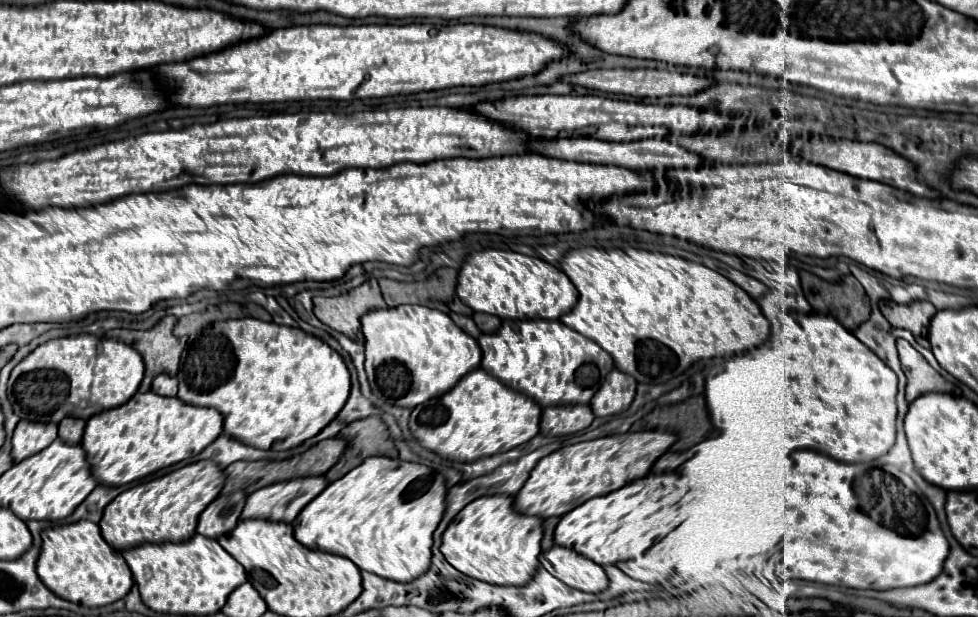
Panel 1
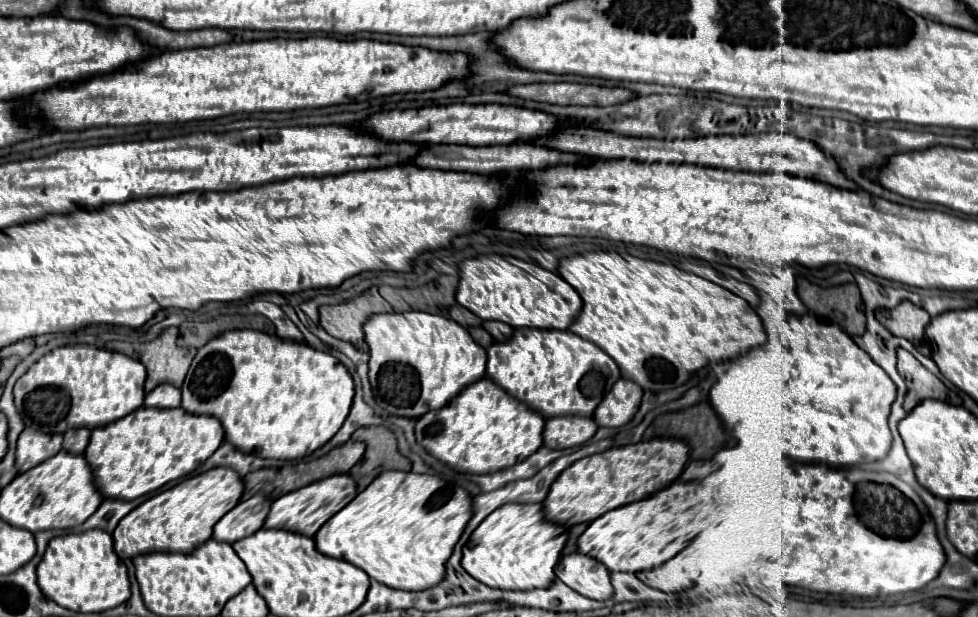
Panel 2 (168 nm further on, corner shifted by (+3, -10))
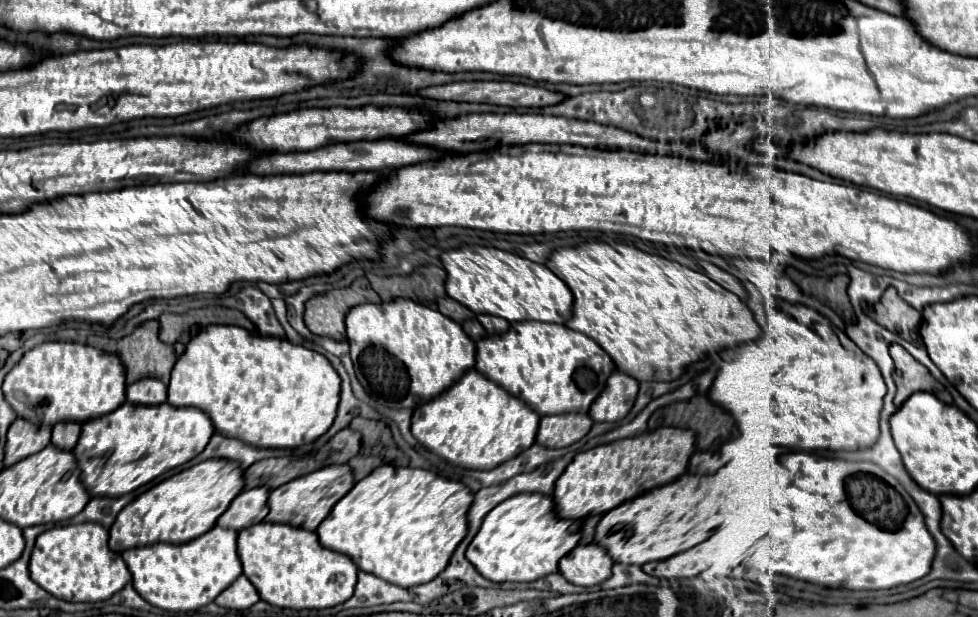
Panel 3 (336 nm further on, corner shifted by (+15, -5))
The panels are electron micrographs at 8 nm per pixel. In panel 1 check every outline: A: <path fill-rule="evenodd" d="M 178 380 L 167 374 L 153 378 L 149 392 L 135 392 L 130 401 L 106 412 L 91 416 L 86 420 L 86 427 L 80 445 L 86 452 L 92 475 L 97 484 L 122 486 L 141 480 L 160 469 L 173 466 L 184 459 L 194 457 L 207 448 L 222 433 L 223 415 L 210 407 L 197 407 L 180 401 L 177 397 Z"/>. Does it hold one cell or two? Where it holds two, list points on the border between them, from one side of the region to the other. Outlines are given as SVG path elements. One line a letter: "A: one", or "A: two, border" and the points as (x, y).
A: two, border (149, 390), (164, 396), (176, 396)

